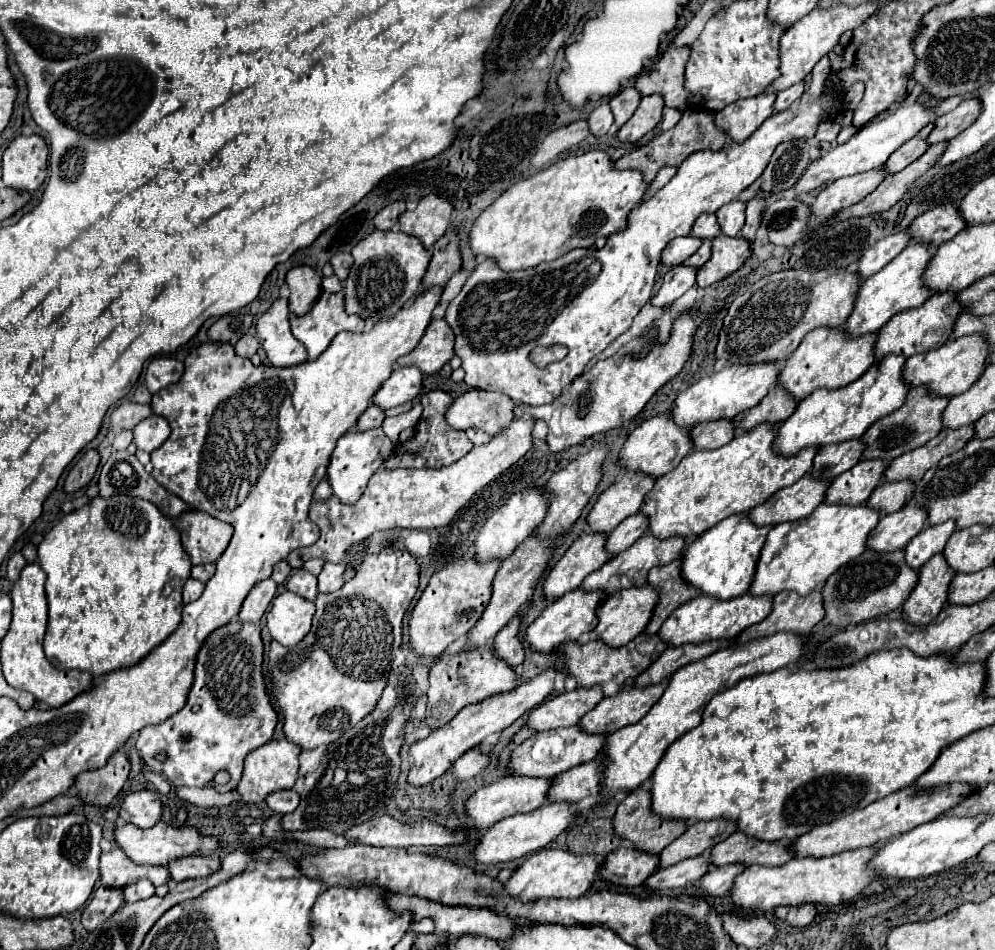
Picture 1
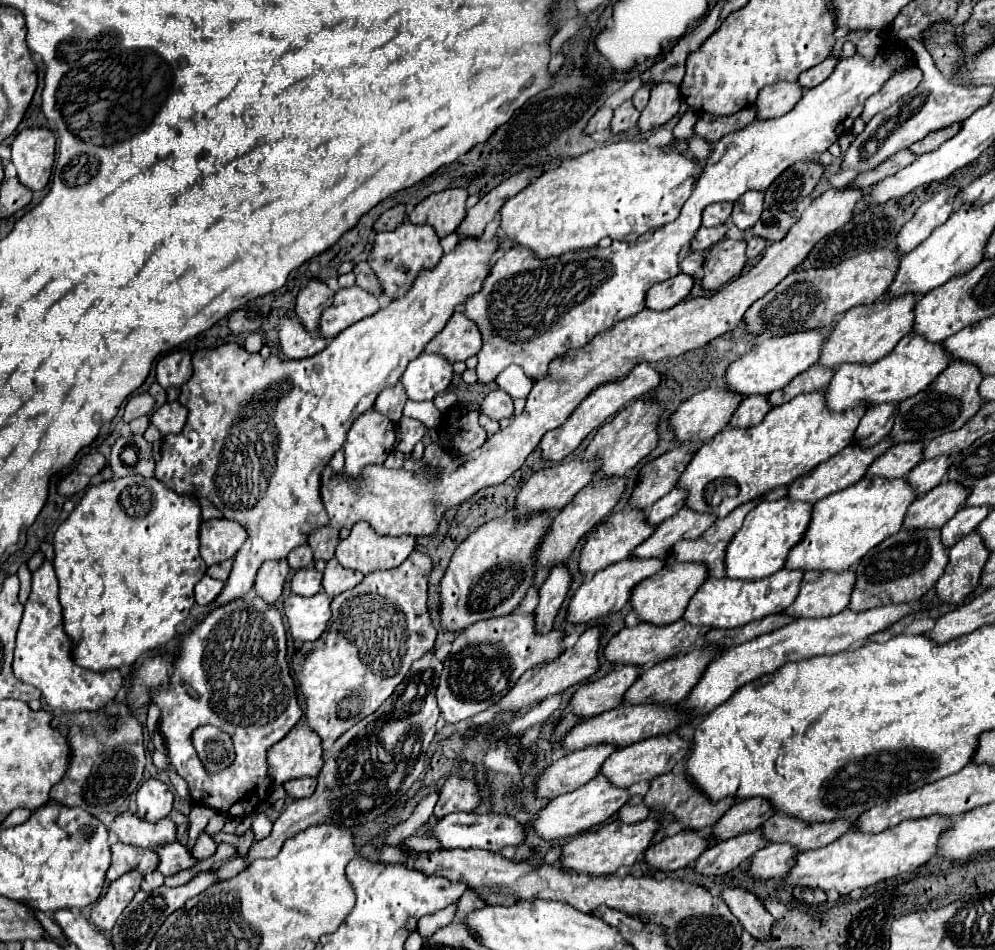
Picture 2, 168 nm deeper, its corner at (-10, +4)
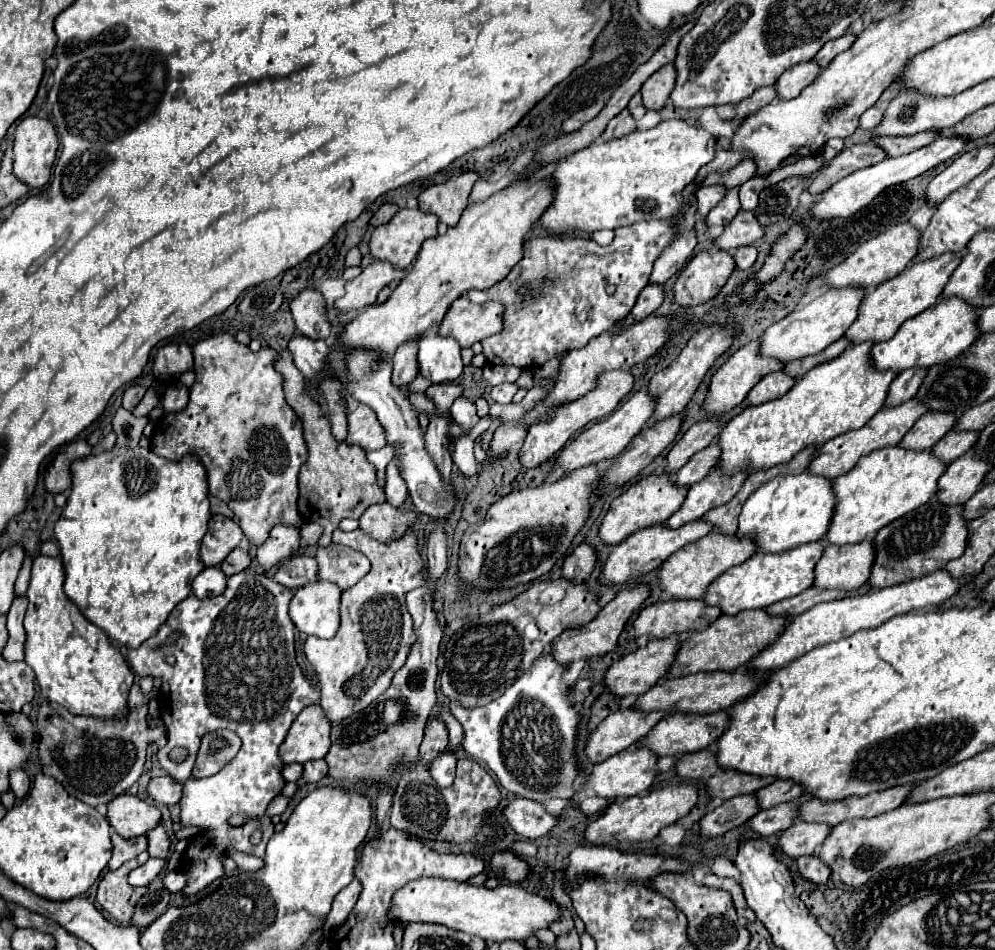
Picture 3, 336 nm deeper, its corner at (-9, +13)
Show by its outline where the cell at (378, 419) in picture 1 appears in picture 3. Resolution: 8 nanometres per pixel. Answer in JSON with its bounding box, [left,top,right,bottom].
[393,341,419,387]

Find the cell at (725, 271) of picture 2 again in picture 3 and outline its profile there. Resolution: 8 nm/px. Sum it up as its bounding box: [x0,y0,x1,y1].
[673,251,735,307]

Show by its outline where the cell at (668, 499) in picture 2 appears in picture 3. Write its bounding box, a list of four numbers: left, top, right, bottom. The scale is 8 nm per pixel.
[675,441,721,487]

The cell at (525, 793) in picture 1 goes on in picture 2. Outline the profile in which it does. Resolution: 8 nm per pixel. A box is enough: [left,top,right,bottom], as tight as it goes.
[534,746,614,800]

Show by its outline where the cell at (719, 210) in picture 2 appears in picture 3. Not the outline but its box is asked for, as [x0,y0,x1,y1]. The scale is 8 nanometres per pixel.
[697,185,727,217]

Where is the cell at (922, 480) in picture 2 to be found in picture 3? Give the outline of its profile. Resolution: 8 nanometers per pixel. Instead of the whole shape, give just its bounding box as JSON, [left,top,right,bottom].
[933,431,979,463]

